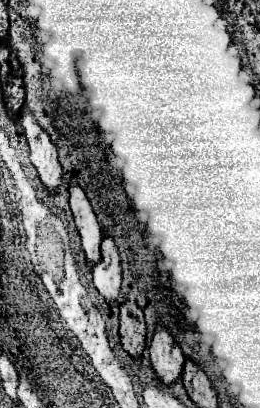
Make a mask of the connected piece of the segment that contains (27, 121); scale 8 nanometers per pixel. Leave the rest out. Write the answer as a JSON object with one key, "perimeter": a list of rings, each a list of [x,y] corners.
{"perimeter":[[[28,107],[20,111],[20,125],[30,145],[30,161],[34,163],[42,183],[54,191],[62,183],[62,167],[58,163],[56,145],[50,141],[50,135],[38,125]]]}

